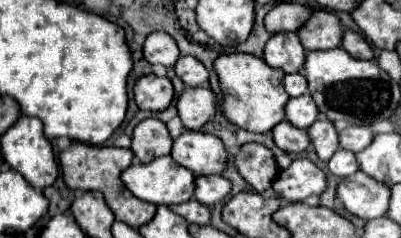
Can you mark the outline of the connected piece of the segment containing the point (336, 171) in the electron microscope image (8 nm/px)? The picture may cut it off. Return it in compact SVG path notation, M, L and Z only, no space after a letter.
M338 149L332 159L328 161L328 169L332 175L336 175L338 179L344 179L344 177L350 177L352 173L358 171L356 167L356 157L352 151L344 151L344 149Z

